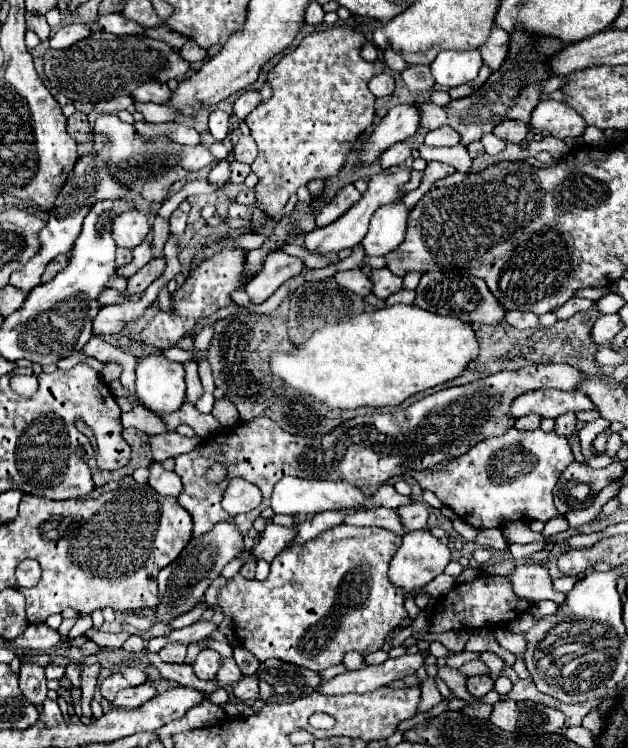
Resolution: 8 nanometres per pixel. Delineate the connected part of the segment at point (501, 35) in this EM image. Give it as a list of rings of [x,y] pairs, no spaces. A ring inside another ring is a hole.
[[[493,27],[491,37],[487,39],[487,43],[483,47],[479,47],[481,55],[483,55],[483,63],[489,65],[493,71],[497,71],[509,53],[509,33],[503,31],[501,27]]]

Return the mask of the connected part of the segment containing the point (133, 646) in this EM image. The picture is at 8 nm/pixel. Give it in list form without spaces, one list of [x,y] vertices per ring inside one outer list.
[[[137,633],[129,635],[129,639],[125,641],[123,649],[125,649],[127,653],[139,653],[139,651],[143,651],[143,639],[141,639],[141,635],[137,635]]]

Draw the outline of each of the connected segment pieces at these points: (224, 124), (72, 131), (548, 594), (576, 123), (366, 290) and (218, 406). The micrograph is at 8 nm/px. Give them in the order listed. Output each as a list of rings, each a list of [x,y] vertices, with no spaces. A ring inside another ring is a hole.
[[[213,111],[209,116],[208,126],[217,141],[222,141],[229,131],[229,116],[221,111]]]
[[[75,111],[69,119],[67,119],[67,131],[69,135],[77,141],[77,143],[87,143],[89,135],[91,135],[91,125],[85,113]]]
[[[527,563],[519,565],[511,575],[509,575],[515,595],[521,599],[531,599],[533,603],[539,603],[541,599],[551,599],[555,603],[563,603],[565,593],[555,591],[553,579],[549,577],[547,569],[537,565],[537,563]]]
[[[541,101],[531,117],[531,127],[543,131],[547,129],[557,139],[581,137],[587,123],[577,111],[563,105],[561,101]]]
[[[361,269],[337,271],[337,273],[333,275],[333,279],[335,279],[341,287],[345,287],[345,289],[349,289],[349,291],[361,295],[361,297],[365,297],[365,295],[371,293],[371,281],[369,281],[369,277],[367,277]]]
[[[227,397],[215,401],[215,407],[213,407],[211,415],[213,415],[223,427],[231,427],[231,425],[235,425],[237,419],[239,419],[239,413],[237,413],[235,405],[233,405]]]

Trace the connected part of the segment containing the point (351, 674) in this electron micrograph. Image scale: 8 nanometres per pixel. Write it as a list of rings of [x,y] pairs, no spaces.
[[[403,655],[397,659],[387,659],[381,665],[363,667],[359,671],[347,671],[343,675],[333,677],[331,681],[323,681],[319,685],[321,693],[327,695],[345,695],[345,693],[367,693],[375,691],[383,685],[389,685],[397,679],[403,679],[407,675],[413,675],[419,667],[423,667],[425,655]]]

